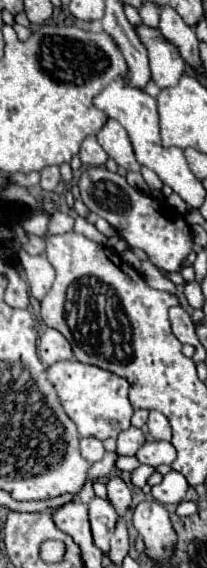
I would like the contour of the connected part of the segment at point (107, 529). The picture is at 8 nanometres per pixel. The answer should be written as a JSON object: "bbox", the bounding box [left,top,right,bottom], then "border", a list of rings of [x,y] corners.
{"bbox":[89,498,117,552],"border":[[[93,498],[89,502],[89,522],[93,532],[93,542],[101,552],[109,552],[109,540],[113,536],[117,524],[117,512],[109,500]]]}

